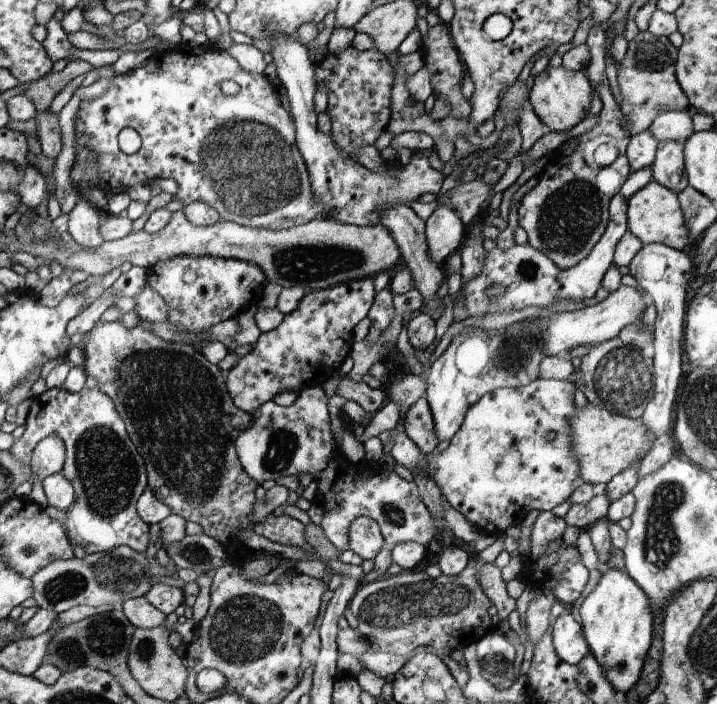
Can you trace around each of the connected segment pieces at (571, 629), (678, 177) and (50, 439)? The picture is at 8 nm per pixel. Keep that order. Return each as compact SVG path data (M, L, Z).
M566 611L555 618L551 629L557 655L568 664L580 663L591 652L585 639L584 626L576 622L571 612Z
M676 140L658 143L656 160L652 164L652 181L678 194L689 185L684 162L684 143Z
M47 436L38 443L31 461L31 477L29 482L38 484L46 480L47 476L61 473L65 463L64 442L56 436Z

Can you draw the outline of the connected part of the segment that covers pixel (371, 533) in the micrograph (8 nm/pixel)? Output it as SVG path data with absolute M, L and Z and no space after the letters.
M360 516L350 526L349 548L362 560L374 560L385 543L378 523L366 516Z

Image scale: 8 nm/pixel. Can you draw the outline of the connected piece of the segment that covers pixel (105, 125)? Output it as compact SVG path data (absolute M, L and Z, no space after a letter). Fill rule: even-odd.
M179 44L170 49L163 49L162 51L152 52L149 55L148 64L132 70L126 74L115 75L111 81L107 92L95 99L86 99L80 103L76 114L76 146L77 148L90 148L98 157L98 164L100 164L100 180L94 182L96 187L103 185L103 189L107 192L110 198L121 190L127 190L130 186L136 183L151 183L158 178L172 178L178 184L178 192L173 195L174 200L184 202L184 207L188 204L202 200L206 204L210 204L212 208L218 210L221 218L228 221L234 221L244 226L252 226L258 228L266 228L272 230L283 230L292 227L298 227L309 223L311 220L328 217L329 209L322 200L318 200L313 192L312 180L309 176L308 166L305 164L305 159L301 156L301 151L294 144L294 124L290 114L280 106L280 96L276 92L276 88L270 86L268 78L265 75L250 74L242 67L228 51L210 50L210 45L188 46ZM230 78L235 80L240 86L240 92L236 96L225 96L220 89L220 84L223 80ZM123 128L133 128L140 135L141 147L136 154L128 156L124 154L118 146L118 135Z

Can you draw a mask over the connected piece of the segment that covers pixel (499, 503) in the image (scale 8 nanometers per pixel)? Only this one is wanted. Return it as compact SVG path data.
M539 378L526 386L499 388L482 396L466 412L465 422L452 436L448 448L430 459L426 460L426 453L422 454L405 432L396 434L390 454L396 463L412 474L416 466L426 463L428 476L440 485L446 500L479 531L495 538L504 533L510 524L520 523L520 518L534 506L542 512L551 511L558 504L568 501L570 494L584 484L581 461L574 452L574 436L570 436L570 424L574 424L574 416L568 418L568 412L574 412L574 382Z

